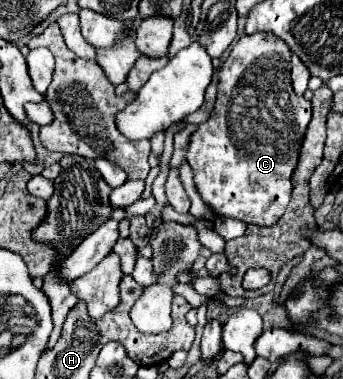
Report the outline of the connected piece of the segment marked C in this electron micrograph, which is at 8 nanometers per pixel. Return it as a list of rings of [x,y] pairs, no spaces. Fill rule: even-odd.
[[[270,32],[242,36],[218,72],[218,98],[212,116],[192,132],[186,162],[194,172],[200,198],[220,218],[236,218],[244,224],[272,226],[286,212],[292,194],[292,172],[300,158],[300,144],[312,118],[312,104],[292,92],[290,48]]]

